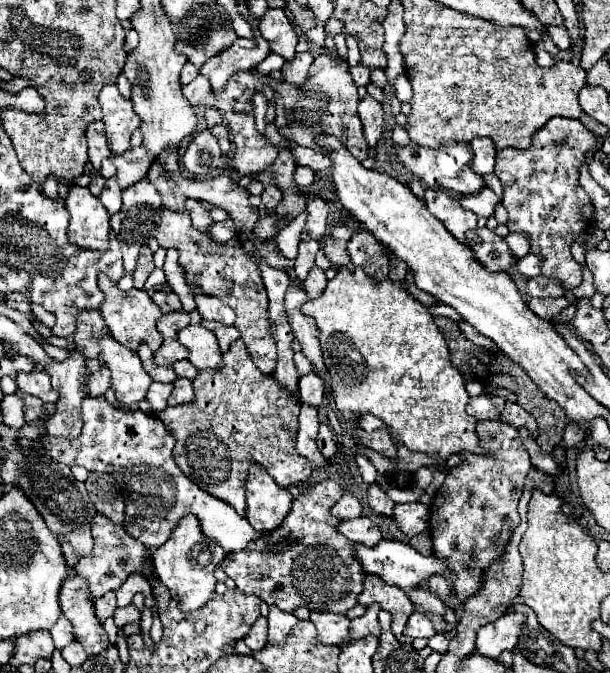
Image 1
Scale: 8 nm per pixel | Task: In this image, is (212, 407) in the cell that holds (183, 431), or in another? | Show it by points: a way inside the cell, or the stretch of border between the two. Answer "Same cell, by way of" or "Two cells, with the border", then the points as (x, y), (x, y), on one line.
Same cell, by way of (199, 423)

